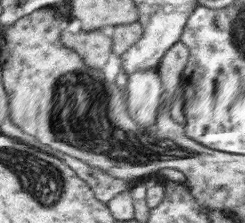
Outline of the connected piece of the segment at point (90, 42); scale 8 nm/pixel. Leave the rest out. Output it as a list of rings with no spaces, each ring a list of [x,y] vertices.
[[[99,29],[65,33],[63,42],[68,48],[75,49],[82,57],[84,64],[90,69],[100,69],[108,62],[111,52],[111,38],[102,35]]]

